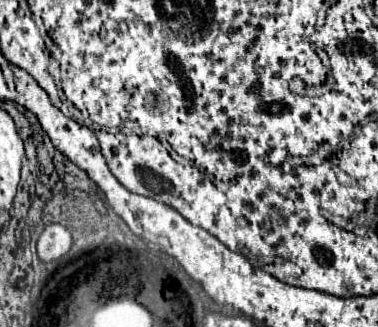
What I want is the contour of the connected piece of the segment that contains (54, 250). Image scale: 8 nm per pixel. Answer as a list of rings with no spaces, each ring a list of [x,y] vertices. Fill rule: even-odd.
[[[49,224],[37,240],[37,256],[41,262],[53,262],[71,248],[71,232],[61,224]]]

